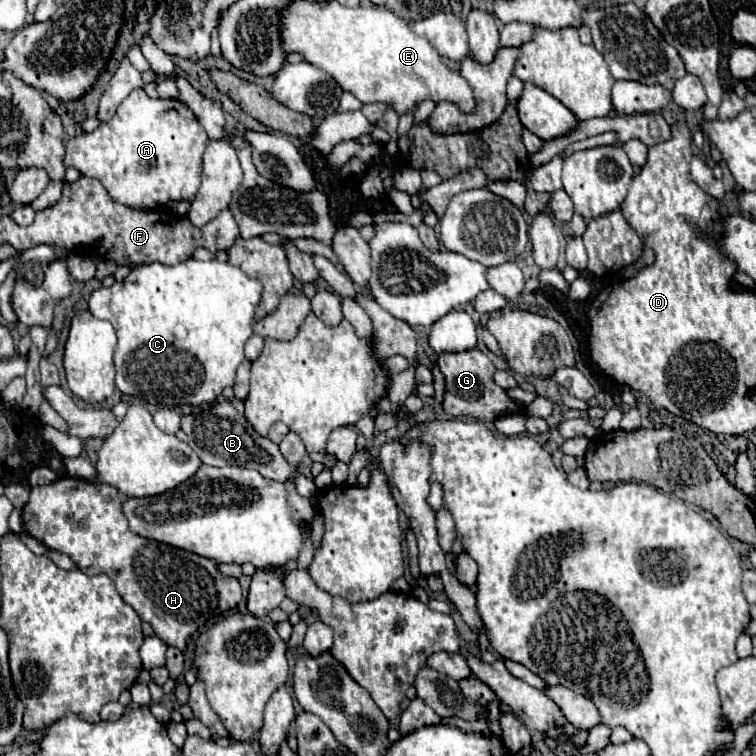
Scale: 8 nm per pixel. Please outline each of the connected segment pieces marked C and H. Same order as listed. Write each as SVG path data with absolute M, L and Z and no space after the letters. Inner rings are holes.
M188 259L174 267L162 263L138 265L122 283L96 289L89 311L98 319L110 321L116 329L116 387L124 395L140 397L152 405L202 405L208 403L208 395L216 397L224 387L234 385L236 369L244 359L244 343L252 335L260 295L262 283L238 267L222 261Z
M64 477L30 491L22 521L28 535L48 549L66 553L86 575L108 575L120 597L148 621L154 633L168 645L186 649L188 641L238 607L242 589L236 579L218 571L216 561L134 535L120 511L118 489L106 483L88 483ZM234 581L234 583L232 583Z

